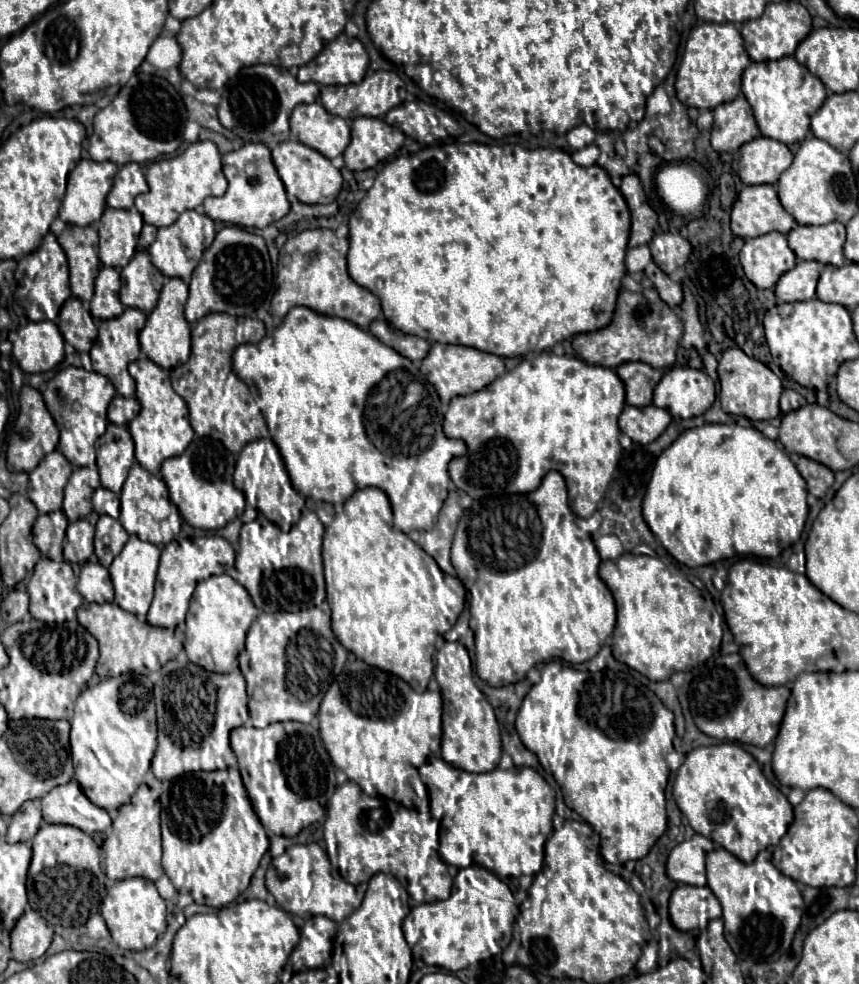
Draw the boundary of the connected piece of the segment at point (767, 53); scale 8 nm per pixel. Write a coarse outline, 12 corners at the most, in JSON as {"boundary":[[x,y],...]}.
{"boundary":[[769,2],[741,26],[753,62],[793,56],[811,32],[799,2]]}

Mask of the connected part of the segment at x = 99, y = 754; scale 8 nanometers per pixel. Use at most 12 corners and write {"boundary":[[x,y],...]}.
{"boundary":[[153,684],[85,688],[70,756],[85,796],[131,800],[157,748]]}

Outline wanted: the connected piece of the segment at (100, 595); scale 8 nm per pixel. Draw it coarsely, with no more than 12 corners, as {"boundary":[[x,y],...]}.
{"boundary":[[81,566],[77,592],[87,602],[113,602],[109,572]]}

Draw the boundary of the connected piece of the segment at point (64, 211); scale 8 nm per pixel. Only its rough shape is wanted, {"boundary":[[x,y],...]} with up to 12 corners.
{"boundary":[[81,160],[69,174],[59,218],[99,222],[117,164]]}

